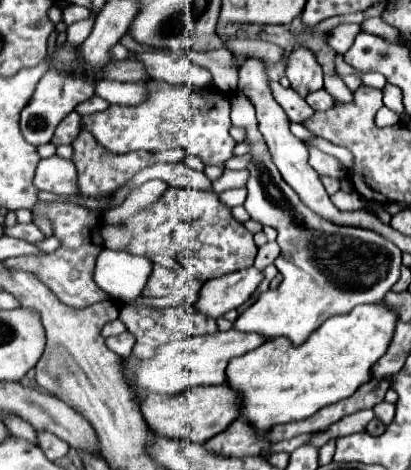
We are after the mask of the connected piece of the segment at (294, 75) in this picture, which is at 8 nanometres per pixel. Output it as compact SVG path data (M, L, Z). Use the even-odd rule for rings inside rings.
M302 44L294 46L294 50L286 56L286 78L302 98L324 86L324 74L316 54Z

